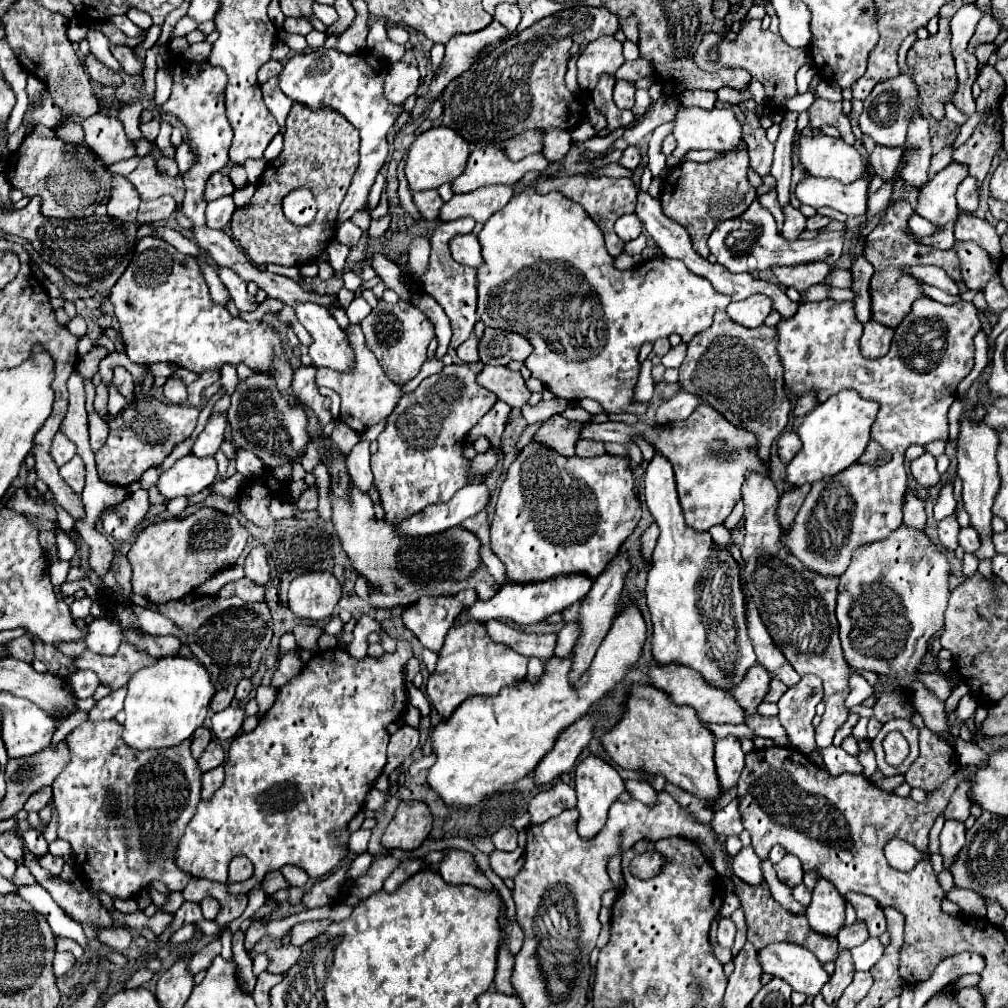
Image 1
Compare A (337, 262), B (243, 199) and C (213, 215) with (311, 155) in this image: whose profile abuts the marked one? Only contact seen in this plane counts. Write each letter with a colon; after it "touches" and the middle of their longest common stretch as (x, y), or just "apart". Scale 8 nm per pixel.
A: touches (328, 243)
B: touches (250, 199)
C: touches (232, 215)

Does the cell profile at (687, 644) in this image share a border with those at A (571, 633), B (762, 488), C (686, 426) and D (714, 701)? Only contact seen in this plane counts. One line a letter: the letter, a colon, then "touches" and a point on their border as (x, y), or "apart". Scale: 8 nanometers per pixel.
A: apart
B: touches (741, 579)
C: touches (678, 495)
D: touches (695, 671)

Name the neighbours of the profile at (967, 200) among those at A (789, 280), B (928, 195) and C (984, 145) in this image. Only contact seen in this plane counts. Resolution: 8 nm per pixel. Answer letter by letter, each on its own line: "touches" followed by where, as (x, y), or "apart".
A: apart
B: touches (956, 191)
C: touches (975, 179)

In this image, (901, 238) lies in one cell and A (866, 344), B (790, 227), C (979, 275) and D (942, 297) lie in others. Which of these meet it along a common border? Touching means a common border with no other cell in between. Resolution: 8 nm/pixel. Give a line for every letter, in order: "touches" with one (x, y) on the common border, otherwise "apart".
A: touches (883, 323)
B: apart
C: touches (959, 263)
D: touches (923, 289)

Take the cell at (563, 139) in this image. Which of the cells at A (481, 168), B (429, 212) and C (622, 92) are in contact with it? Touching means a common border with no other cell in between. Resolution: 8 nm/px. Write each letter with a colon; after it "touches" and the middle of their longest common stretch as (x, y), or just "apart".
A: touches (545, 157)
B: apart
C: apart

